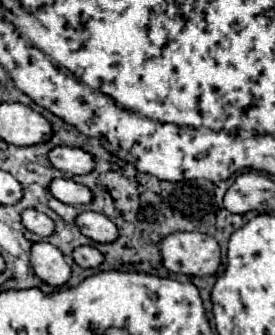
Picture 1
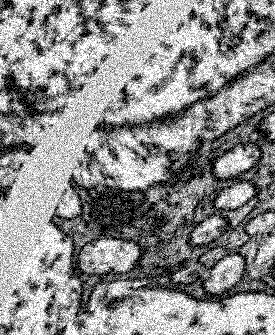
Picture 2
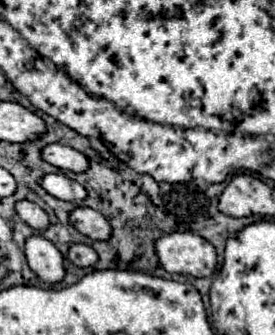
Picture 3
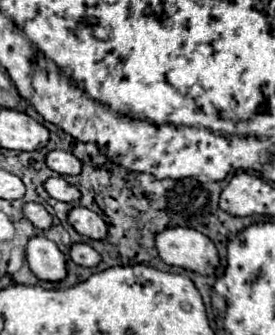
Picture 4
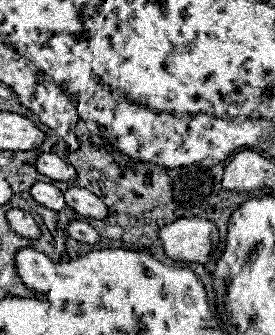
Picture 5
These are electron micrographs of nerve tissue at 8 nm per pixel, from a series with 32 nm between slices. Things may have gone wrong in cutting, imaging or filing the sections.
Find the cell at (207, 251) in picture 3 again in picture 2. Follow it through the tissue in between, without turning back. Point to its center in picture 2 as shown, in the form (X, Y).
(116, 256)

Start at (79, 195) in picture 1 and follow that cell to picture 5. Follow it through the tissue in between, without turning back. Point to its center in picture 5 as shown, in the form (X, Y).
(49, 196)

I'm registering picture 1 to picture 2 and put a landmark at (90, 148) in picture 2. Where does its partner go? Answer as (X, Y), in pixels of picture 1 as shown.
(204, 147)

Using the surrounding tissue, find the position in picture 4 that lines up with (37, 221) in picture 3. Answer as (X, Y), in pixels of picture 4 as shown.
(44, 222)

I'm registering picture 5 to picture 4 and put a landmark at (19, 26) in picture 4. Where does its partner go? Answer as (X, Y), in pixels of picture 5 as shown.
(21, 51)

